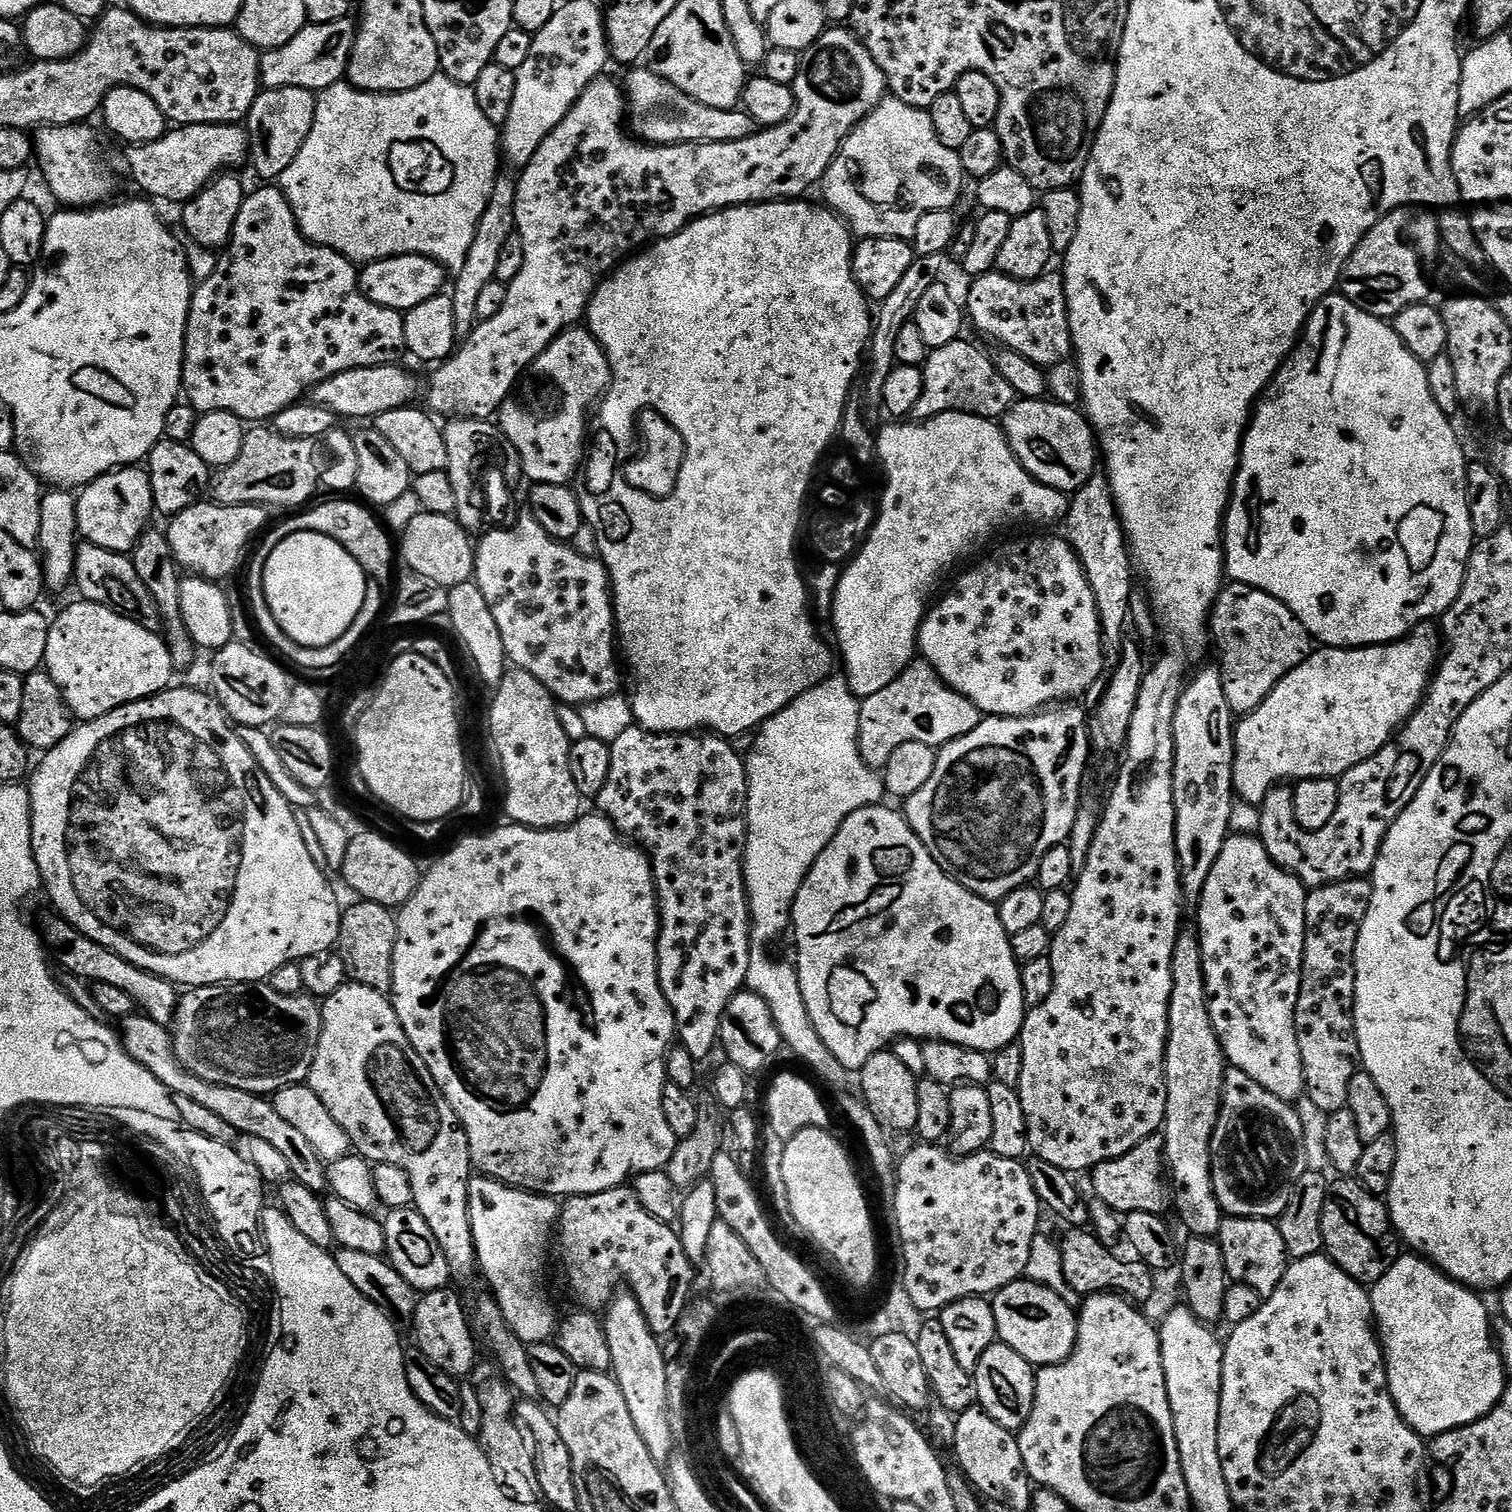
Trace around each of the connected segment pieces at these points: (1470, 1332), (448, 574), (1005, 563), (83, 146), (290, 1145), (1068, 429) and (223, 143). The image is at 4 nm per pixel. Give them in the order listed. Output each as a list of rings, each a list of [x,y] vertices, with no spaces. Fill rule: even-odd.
[[[1401,1254],[1396,1257],[1394,1266],[1390,1266],[1390,1270],[1386,1270],[1386,1274],[1382,1274],[1380,1281],[1371,1285],[1370,1295],[1372,1297],[1372,1319],[1376,1335],[1380,1338],[1380,1347],[1384,1349],[1384,1365],[1388,1368],[1388,1389],[1402,1414],[1402,1418],[1419,1436],[1425,1438],[1441,1436],[1444,1432],[1473,1424],[1486,1414],[1490,1414],[1490,1410],[1494,1410],[1494,1406],[1498,1406],[1504,1389],[1509,1387],[1508,1377],[1510,1376],[1504,1367],[1497,1341],[1494,1339],[1493,1321],[1491,1319],[1488,1321],[1488,1308],[1476,1297],[1479,1295],[1473,1289],[1458,1283],[1457,1280],[1451,1280],[1446,1273],[1440,1271],[1435,1264],[1430,1263],[1423,1256]]]
[[[421,510],[418,518],[414,518],[414,522],[410,522],[410,526],[406,526],[399,537],[398,552],[407,567],[418,570],[418,574],[449,590],[459,584],[469,583],[476,571],[473,537],[467,528],[456,521],[455,516],[430,514]]]
[[[1032,536],[1029,540],[1012,540],[1009,544],[1004,544],[1000,549],[997,550],[993,556],[985,558],[981,564],[973,566],[969,572],[964,572],[956,580],[956,585],[941,598],[940,604],[933,603],[929,607],[928,611],[924,614],[924,620],[920,624],[920,638],[918,641],[918,652],[919,655],[931,666],[934,671],[940,675],[942,682],[946,682],[946,686],[950,686],[958,694],[962,694],[970,702],[974,702],[974,706],[980,713],[985,717],[990,716],[1030,716],[1041,710],[1047,709],[1049,706],[1055,705],[1057,702],[1072,702],[1077,698],[1075,696],[1083,697],[1090,686],[1094,686],[1096,680],[1101,679],[1105,675],[1106,665],[1104,662],[1104,636],[1100,633],[1100,619],[1098,618],[1098,606],[1094,602],[1094,594],[1090,590],[1090,582],[1086,578],[1086,574],[1082,570],[1080,560],[1076,556],[1075,550],[1072,549],[1071,544],[1068,543],[1067,539],[1061,538],[1060,540],[1056,536]]]
[[[69,124],[67,128],[43,127],[34,136],[34,156],[40,160],[48,188],[72,210],[87,210],[103,206],[113,199],[116,176],[104,161],[104,152],[94,133],[84,124]]]
[[[133,1014],[123,1021],[122,1027],[128,1031],[126,1047],[130,1058],[146,1066],[146,1070],[150,1070],[150,1074],[154,1074],[154,1078],[158,1078],[158,1082],[162,1082],[162,1086],[166,1086],[173,1096],[191,1098],[193,1102],[199,1102],[205,1110],[211,1110],[212,1113],[218,1114],[218,1118],[230,1122],[230,1126],[234,1126],[239,1135],[263,1138],[270,1146],[274,1146],[274,1150],[278,1150],[278,1154],[282,1154],[282,1158],[286,1158],[286,1162],[290,1162],[290,1170],[295,1179],[301,1180],[306,1186],[310,1186],[310,1190],[319,1194],[327,1189],[328,1183],[324,1177],[325,1161],[320,1159],[314,1146],[306,1142],[306,1138],[297,1128],[290,1126],[290,1122],[286,1122],[278,1114],[271,1099],[254,1092],[238,1090],[234,1086],[211,1084],[190,1074],[178,1062],[169,1029],[154,1022],[149,1016]]]
[[[1051,398],[1017,399],[1003,416],[1002,427],[1018,462],[1035,480],[1054,490],[1075,494],[1097,471],[1098,444],[1092,425],[1079,407],[1058,404]]]
[[[185,124],[173,127],[162,138],[149,144],[133,144],[127,151],[128,172],[133,182],[145,192],[141,193],[153,201],[169,200],[180,206],[193,200],[225,170],[236,170],[240,163],[248,160],[248,134],[243,127],[234,124]]]

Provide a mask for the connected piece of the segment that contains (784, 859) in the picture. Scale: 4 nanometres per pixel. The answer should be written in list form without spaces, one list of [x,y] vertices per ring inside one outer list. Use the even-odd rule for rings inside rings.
[[[833,674],[818,686],[806,690],[806,694],[791,700],[782,711],[760,725],[757,732],[743,732],[730,740],[737,752],[746,753],[748,769],[748,841],[744,843],[744,885],[748,891],[748,909],[752,919],[752,953],[747,987],[761,996],[766,1006],[770,1006],[770,1014],[774,1014],[774,1022],[787,1051],[789,1048],[802,1063],[809,1064],[832,1088],[847,1086],[849,1069],[844,1068],[834,1054],[830,1054],[826,1042],[822,1042],[818,1030],[814,1030],[795,967],[775,960],[764,948],[770,947],[784,931],[789,931],[798,890],[806,874],[810,874],[814,862],[818,862],[818,854],[822,854],[822,850],[830,846],[834,834],[838,834],[842,822],[858,810],[885,803],[881,773],[866,766],[858,746],[860,706],[861,701],[852,693],[843,675]]]

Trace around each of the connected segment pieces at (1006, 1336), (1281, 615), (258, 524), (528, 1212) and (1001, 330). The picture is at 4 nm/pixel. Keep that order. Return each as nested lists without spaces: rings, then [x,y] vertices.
[[[1021,1278],[1002,1286],[990,1300],[994,1310],[994,1322],[999,1343],[1018,1350],[1026,1362],[1045,1368],[1051,1364],[1061,1364],[1076,1345],[1076,1322],[1078,1312],[1054,1290],[1038,1282]]]
[[[1235,582],[1229,583],[1212,605],[1210,636],[1216,639],[1220,651],[1218,667],[1226,702],[1230,702],[1230,710],[1240,718],[1258,710],[1274,686],[1314,651],[1314,641],[1302,622],[1278,598]]]
[[[201,502],[190,506],[167,521],[166,535],[172,557],[185,573],[213,582],[224,582],[227,576],[235,574],[252,536],[259,537],[265,531],[263,528],[268,524],[268,512],[263,504],[230,506]]]
[[[483,1174],[473,1175],[468,1181],[468,1221],[474,1234],[476,1247],[476,1262],[479,1271],[484,1271],[488,1279],[487,1287],[495,1296],[510,1330],[518,1334],[518,1338],[525,1346],[542,1344],[553,1339],[558,1327],[556,1308],[548,1301],[546,1293],[540,1289],[535,1280],[536,1272],[544,1268],[544,1255],[548,1252],[548,1243],[553,1243],[554,1229],[560,1219],[561,1205],[551,1196],[538,1196],[534,1192],[524,1192],[520,1188],[509,1188],[507,1184],[492,1179]]]
[[[1049,270],[1036,280],[1015,280],[998,271],[990,271],[975,277],[968,288],[968,304],[966,300],[966,316],[984,336],[997,340],[1009,352],[1022,354],[1022,358],[1030,358],[1030,362],[1039,364],[1047,370],[1058,362],[1069,359],[1073,355],[1072,335],[1070,334],[1070,318],[1066,306],[1066,290],[1064,278],[1059,271]]]

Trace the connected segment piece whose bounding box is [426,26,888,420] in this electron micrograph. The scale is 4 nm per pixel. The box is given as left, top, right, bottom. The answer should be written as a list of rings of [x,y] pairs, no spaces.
[[[832,26],[827,32],[824,32],[814,42],[814,46],[803,53],[798,78],[791,84],[792,93],[796,95],[796,108],[786,122],[782,122],[773,128],[758,130],[750,138],[742,138],[738,142],[714,142],[713,144],[646,144],[631,135],[626,127],[626,92],[623,87],[620,88],[612,80],[598,78],[585,88],[584,93],[578,98],[578,102],[554,126],[554,130],[538,146],[538,154],[530,158],[530,162],[519,173],[516,182],[516,230],[522,238],[522,246],[526,250],[526,262],[522,262],[522,274],[514,278],[508,285],[506,294],[506,303],[494,318],[482,320],[477,323],[469,336],[463,337],[462,343],[456,351],[443,361],[435,369],[436,372],[428,380],[428,404],[426,408],[429,413],[437,417],[456,418],[461,414],[467,413],[474,420],[488,420],[499,413],[504,401],[513,395],[512,387],[520,380],[520,375],[524,371],[531,369],[535,365],[536,359],[558,338],[567,328],[579,325],[585,319],[588,303],[596,293],[596,287],[600,285],[601,280],[605,279],[621,262],[629,259],[637,250],[651,245],[657,240],[662,240],[666,236],[672,236],[680,232],[691,220],[697,220],[700,216],[706,216],[709,212],[719,212],[722,208],[736,208],[740,204],[763,204],[769,200],[794,200],[805,195],[807,188],[812,188],[821,183],[824,173],[832,164],[833,158],[840,152],[840,147],[844,145],[844,140],[852,133],[856,125],[861,124],[865,118],[886,99],[888,92],[888,83],[874,58],[870,58],[870,50],[856,35],[855,31],[848,26]]]

